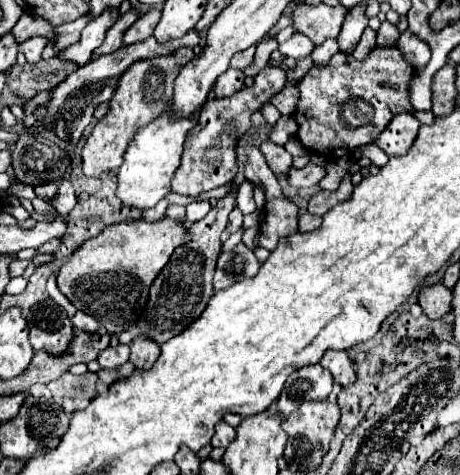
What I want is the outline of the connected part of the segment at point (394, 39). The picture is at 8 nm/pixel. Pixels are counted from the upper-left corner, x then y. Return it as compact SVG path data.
M382 21L380 29L376 31L376 45L378 47L394 47L398 43L398 37L400 37L398 27L388 21Z

